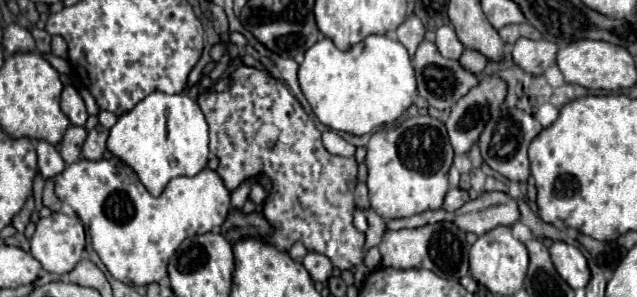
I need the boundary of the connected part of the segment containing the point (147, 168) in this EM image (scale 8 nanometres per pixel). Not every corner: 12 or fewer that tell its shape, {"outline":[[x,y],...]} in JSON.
{"outline":[[150,93],[108,151],[150,195],[208,163],[208,123],[184,93]]}

